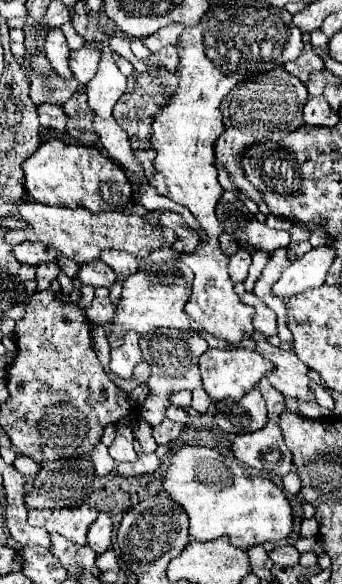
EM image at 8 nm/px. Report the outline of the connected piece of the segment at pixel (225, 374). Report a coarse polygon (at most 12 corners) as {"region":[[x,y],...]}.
{"region":[[254,350],[200,356],[212,400],[238,400],[274,366]]}

